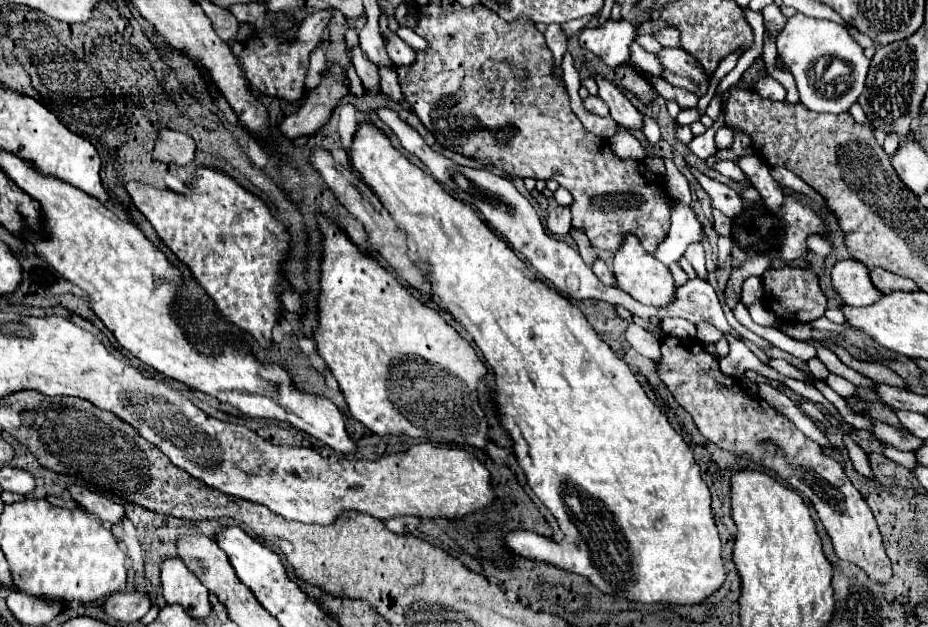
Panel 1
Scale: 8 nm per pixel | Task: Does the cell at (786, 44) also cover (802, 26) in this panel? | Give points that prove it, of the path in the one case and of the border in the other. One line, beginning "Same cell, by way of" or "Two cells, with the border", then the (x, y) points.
Same cell, by way of (797, 38)

